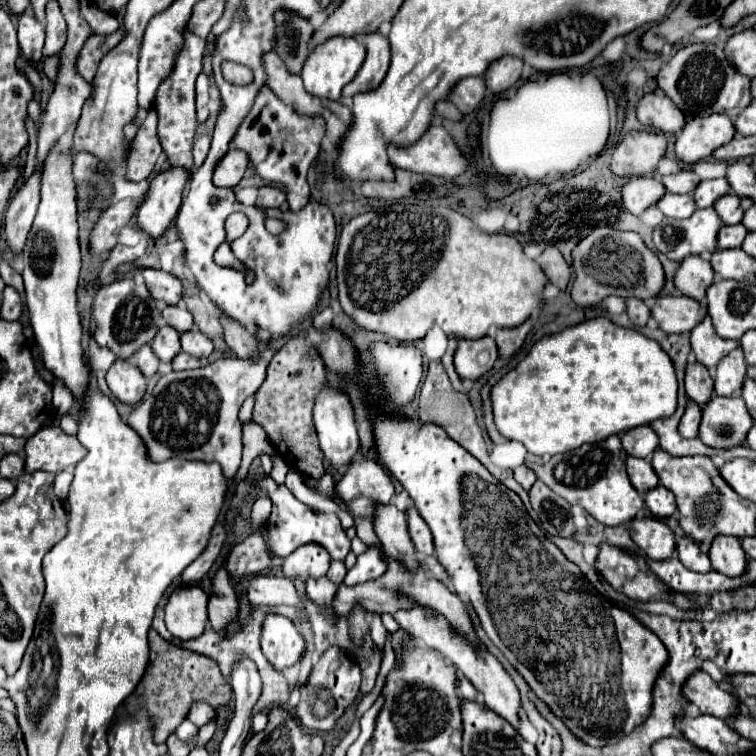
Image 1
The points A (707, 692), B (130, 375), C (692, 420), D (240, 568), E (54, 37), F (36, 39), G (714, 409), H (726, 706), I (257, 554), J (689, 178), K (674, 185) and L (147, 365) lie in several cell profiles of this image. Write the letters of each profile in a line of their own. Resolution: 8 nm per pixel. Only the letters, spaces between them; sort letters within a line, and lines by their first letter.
A H
B
C
D I
E
F
G
J K
L

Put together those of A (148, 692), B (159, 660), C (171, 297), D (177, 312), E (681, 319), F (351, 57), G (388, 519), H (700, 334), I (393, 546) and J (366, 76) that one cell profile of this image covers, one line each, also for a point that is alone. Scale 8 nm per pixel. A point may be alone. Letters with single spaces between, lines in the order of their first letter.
A B
C
D
E
F
G I
H
J

